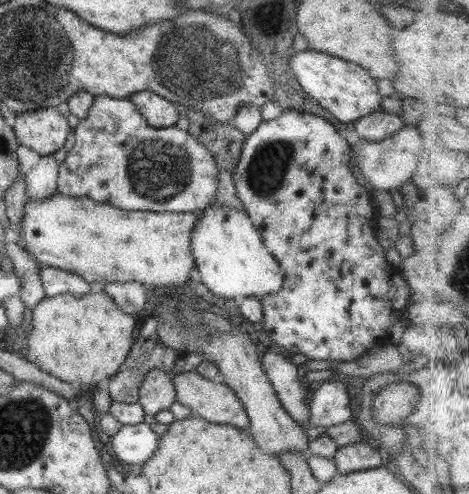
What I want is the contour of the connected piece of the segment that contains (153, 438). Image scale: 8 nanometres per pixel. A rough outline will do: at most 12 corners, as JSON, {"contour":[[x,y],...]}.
{"contour":[[150,425],[122,426],[110,438],[118,459],[142,466],[158,450]]}

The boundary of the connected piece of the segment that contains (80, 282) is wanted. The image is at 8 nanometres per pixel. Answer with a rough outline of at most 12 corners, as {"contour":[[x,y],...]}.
{"contour":[[40,266],[48,298],[92,293],[88,282],[67,270]]}

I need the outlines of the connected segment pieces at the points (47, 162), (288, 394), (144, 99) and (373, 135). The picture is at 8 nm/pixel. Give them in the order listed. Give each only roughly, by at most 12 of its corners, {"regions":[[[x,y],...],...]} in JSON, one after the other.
{"regions":[[[41,157],[24,175],[30,200],[50,198],[58,188],[60,164]],[[271,344],[261,365],[286,412],[310,423],[299,367]],[[151,90],[129,96],[154,128],[175,126],[173,102]],[[376,110],[353,123],[360,139],[386,140],[406,125]]]}

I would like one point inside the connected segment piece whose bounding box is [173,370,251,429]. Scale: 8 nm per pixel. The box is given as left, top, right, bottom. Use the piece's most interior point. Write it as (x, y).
(213, 400)

